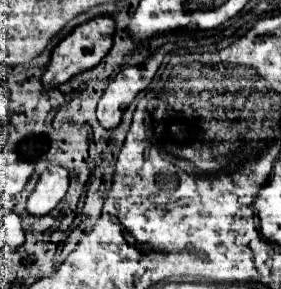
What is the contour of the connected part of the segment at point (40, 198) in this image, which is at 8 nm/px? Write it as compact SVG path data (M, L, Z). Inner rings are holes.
M48 166L42 172L34 192L26 202L28 214L46 216L64 198L66 190L68 190L68 170L62 166Z

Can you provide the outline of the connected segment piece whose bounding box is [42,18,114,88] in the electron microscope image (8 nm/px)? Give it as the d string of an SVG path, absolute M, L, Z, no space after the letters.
M94 18L86 24L80 24L74 28L74 32L70 36L66 36L52 52L50 64L42 76L42 84L44 86L60 86L64 82L68 82L68 78L74 78L80 72L90 70L92 66L96 66L104 54L108 54L110 46L112 46L112 36L114 36L114 22L112 18Z

